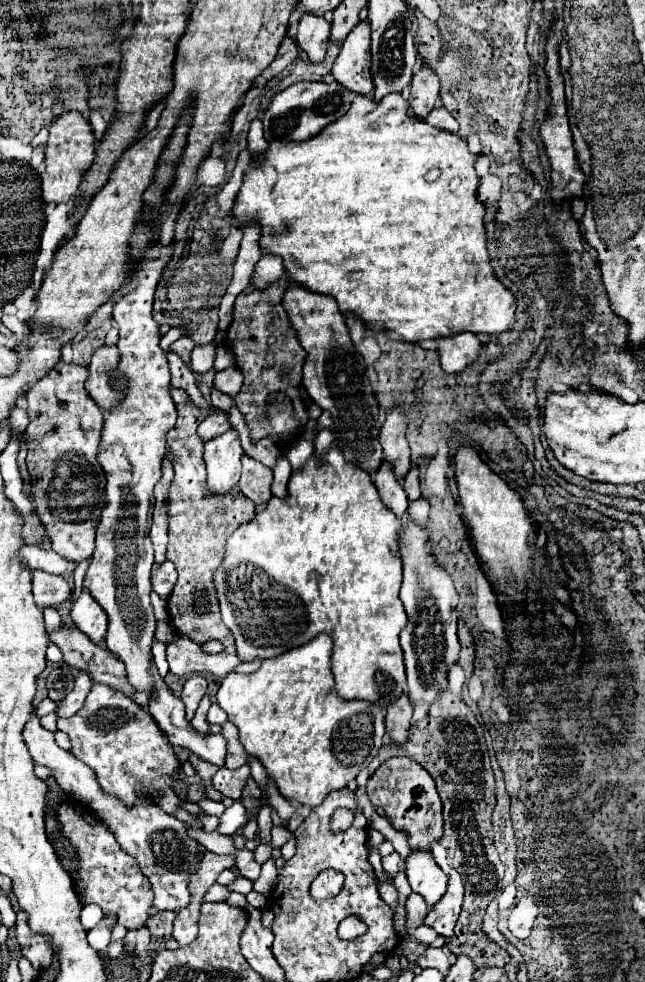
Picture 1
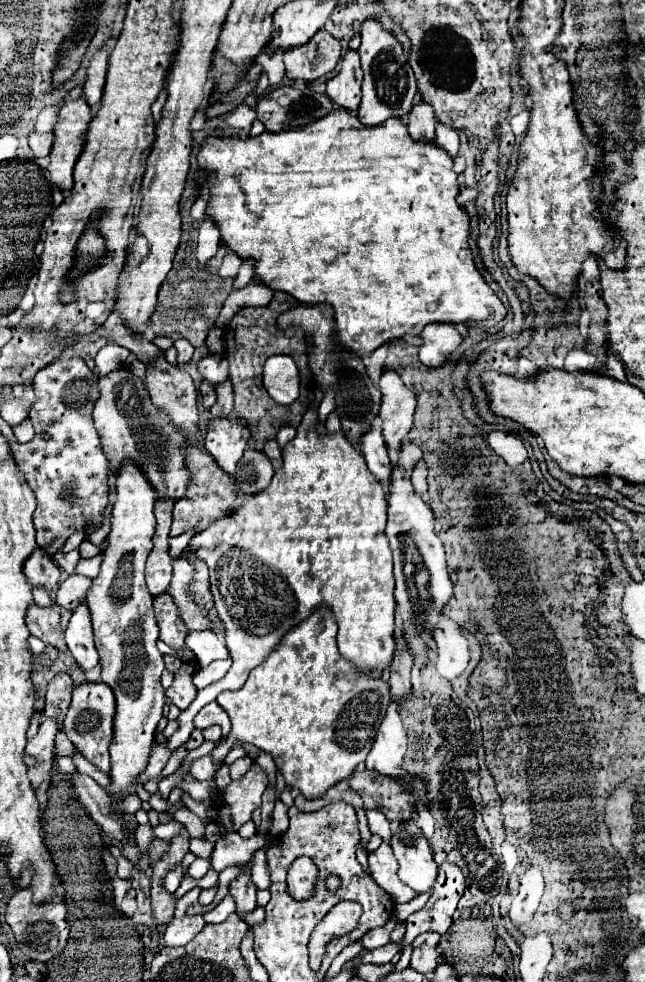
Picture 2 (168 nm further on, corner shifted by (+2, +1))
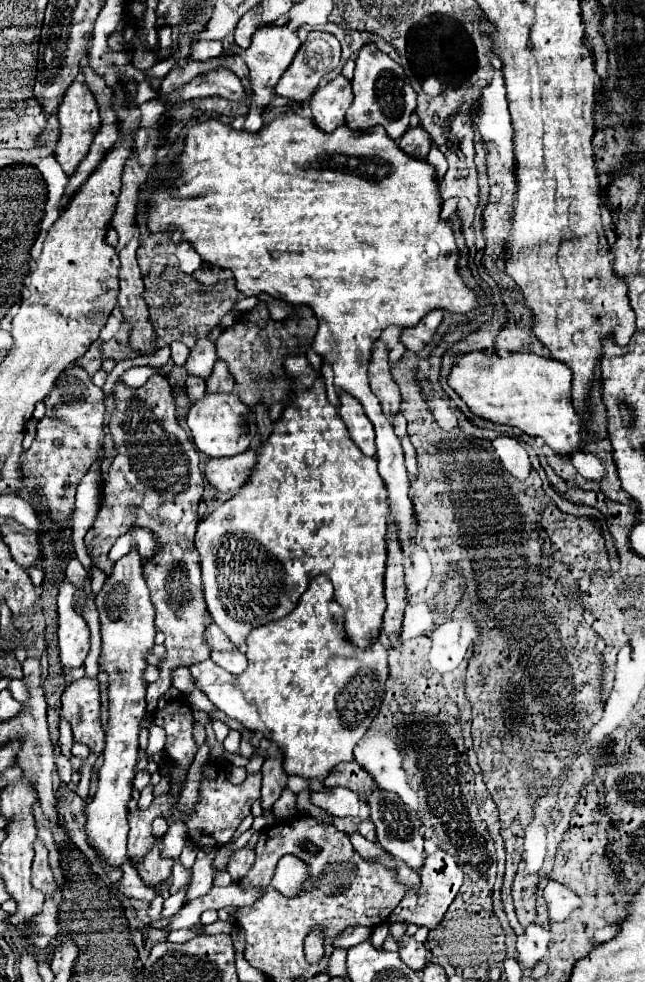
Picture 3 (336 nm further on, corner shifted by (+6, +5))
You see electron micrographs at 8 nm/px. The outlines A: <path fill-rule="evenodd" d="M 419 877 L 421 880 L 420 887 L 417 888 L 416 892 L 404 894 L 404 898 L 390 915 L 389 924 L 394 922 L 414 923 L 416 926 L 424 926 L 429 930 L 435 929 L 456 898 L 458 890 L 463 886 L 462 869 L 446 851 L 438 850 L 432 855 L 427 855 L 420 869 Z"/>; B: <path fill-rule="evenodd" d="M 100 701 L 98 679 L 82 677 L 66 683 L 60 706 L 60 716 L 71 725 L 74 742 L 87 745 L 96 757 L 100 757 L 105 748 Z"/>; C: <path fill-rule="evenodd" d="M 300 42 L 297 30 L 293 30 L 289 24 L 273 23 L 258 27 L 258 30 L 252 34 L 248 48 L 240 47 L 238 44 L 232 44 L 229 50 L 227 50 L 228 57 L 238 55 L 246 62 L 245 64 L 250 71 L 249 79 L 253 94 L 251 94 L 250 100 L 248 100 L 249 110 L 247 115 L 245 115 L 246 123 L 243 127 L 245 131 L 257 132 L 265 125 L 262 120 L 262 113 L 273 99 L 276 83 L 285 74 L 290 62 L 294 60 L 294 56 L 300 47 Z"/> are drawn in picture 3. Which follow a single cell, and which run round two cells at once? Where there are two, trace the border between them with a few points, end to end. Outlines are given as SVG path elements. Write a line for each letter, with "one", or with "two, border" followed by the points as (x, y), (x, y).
A: one
B: one
C: one

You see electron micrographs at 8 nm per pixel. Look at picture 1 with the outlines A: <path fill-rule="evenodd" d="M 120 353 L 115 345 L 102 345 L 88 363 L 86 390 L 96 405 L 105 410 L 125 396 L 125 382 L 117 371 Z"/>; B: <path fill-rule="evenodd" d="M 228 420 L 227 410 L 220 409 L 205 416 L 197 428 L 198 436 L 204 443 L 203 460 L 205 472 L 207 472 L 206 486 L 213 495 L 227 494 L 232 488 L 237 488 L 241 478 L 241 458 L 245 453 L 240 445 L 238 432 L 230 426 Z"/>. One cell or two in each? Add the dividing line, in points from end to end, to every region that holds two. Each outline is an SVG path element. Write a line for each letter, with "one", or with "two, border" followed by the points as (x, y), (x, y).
A: one
B: two, border (231, 428), (208, 439), (204, 443)

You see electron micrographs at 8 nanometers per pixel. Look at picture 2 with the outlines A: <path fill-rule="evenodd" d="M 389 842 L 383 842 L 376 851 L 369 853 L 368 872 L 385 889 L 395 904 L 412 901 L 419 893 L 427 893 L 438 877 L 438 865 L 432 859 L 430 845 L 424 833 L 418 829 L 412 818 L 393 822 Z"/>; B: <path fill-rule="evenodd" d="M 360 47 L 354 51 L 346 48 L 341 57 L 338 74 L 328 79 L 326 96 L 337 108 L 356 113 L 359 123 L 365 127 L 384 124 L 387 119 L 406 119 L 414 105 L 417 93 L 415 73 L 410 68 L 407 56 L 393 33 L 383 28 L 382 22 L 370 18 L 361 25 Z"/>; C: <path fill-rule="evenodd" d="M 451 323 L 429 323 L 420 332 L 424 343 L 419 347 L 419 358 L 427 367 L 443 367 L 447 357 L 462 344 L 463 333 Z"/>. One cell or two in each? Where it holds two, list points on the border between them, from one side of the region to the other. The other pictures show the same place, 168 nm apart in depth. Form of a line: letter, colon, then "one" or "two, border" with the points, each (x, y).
A: two, border (389, 842), (388, 844), (398, 863), (397, 876), (418, 893)
B: two, border (357, 51), (362, 71), (362, 82), (360, 86), (360, 102), (356, 112)
C: one

